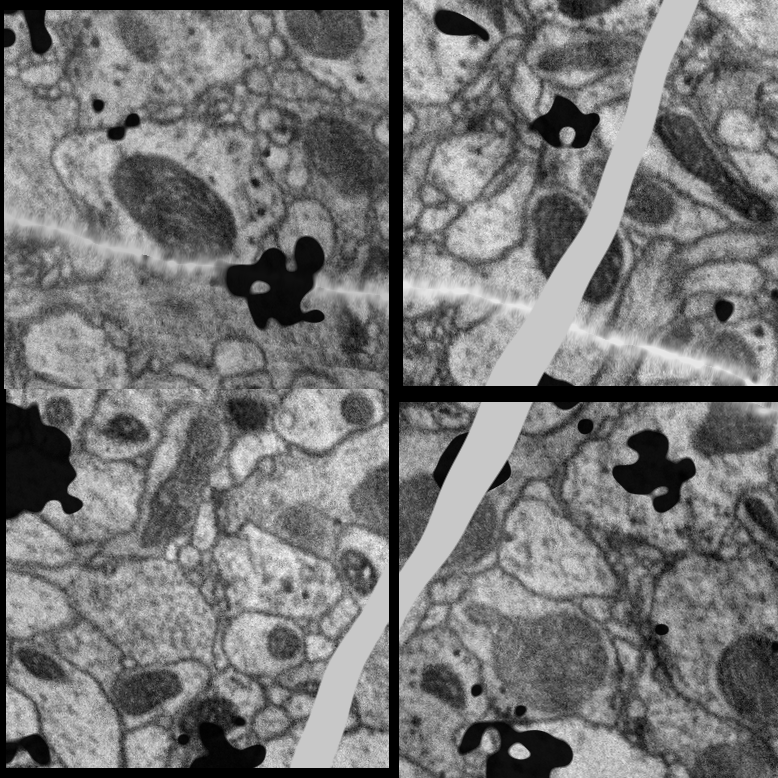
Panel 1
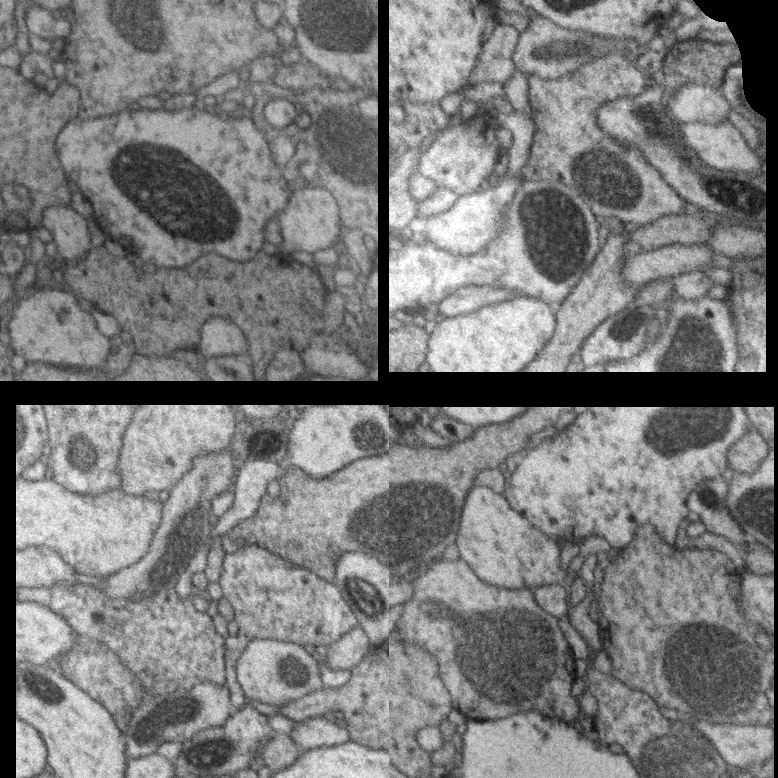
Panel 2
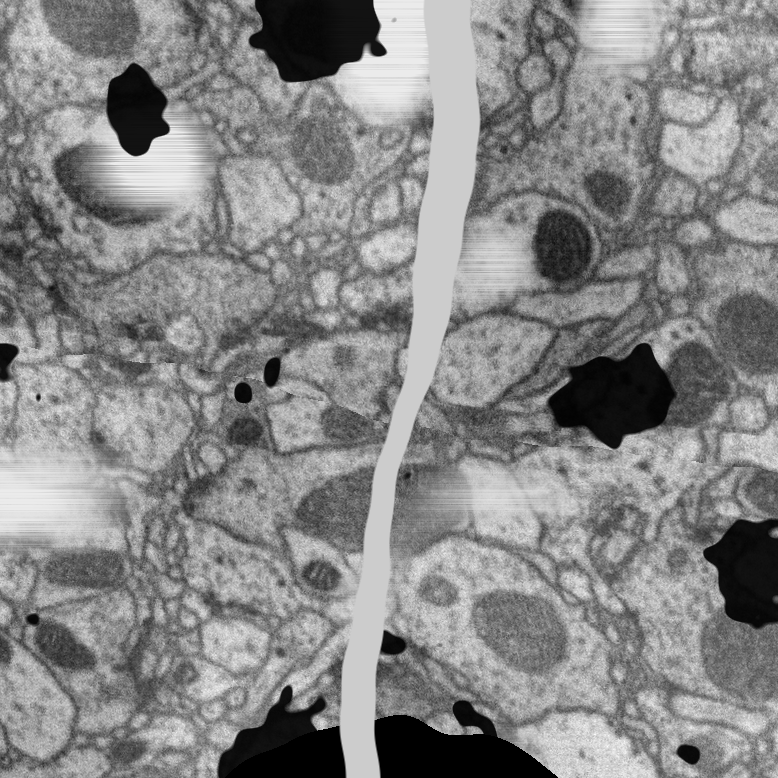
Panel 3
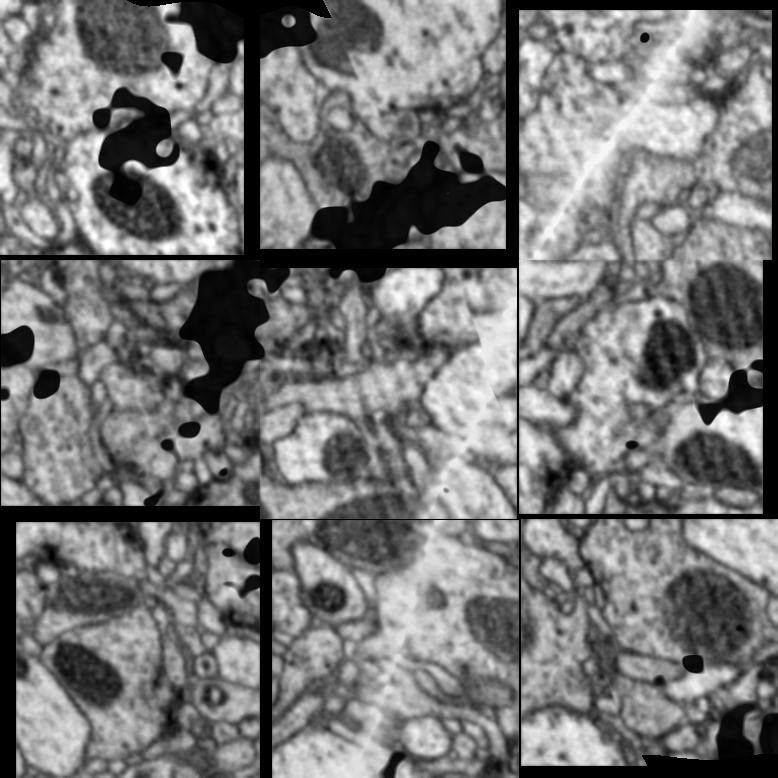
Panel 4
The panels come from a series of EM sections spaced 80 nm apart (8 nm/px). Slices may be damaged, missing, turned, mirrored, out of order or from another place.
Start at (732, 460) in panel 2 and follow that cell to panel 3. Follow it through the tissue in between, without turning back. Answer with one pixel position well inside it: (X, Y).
(749, 413)

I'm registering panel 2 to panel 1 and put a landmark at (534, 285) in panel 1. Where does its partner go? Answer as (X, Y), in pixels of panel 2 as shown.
(533, 279)

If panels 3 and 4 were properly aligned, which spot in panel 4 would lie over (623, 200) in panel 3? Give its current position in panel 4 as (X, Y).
(607, 188)

